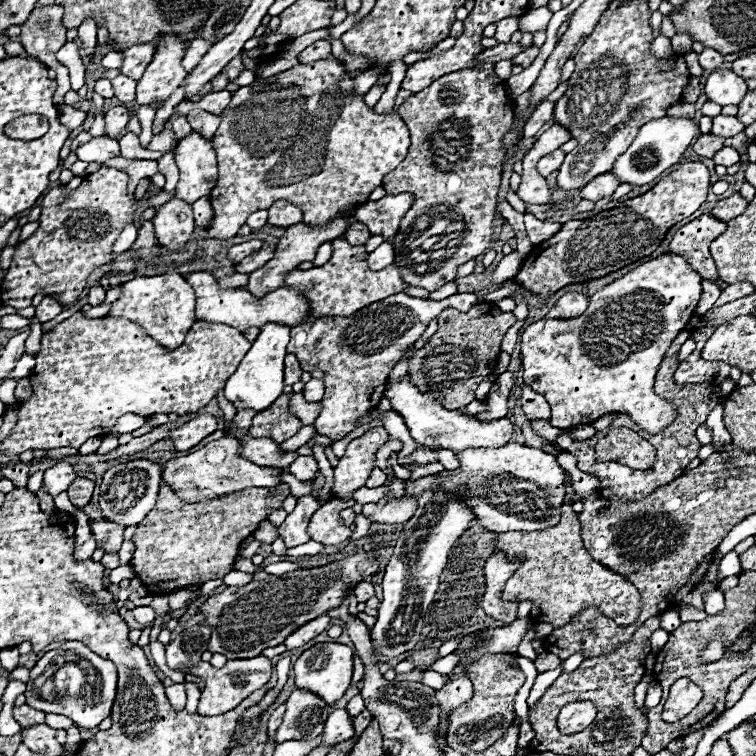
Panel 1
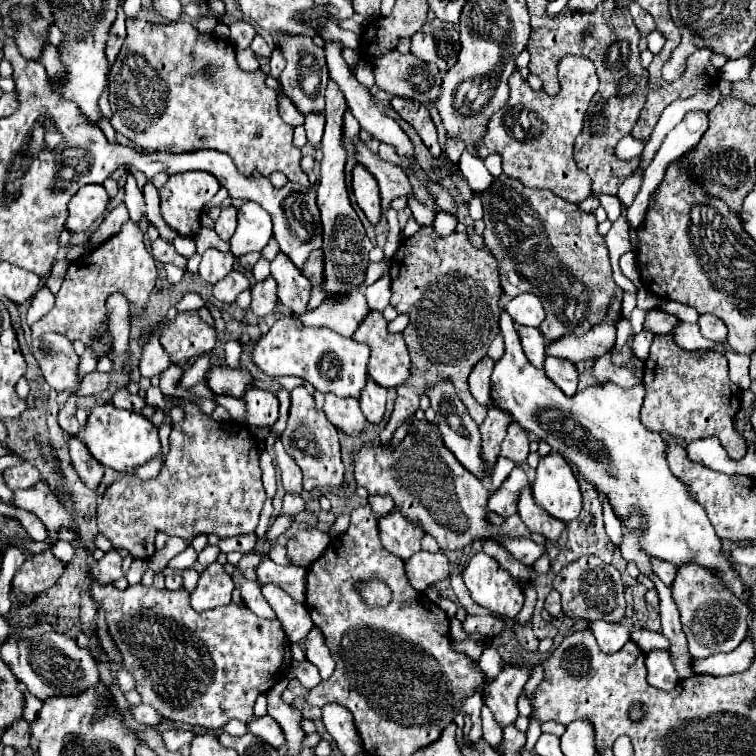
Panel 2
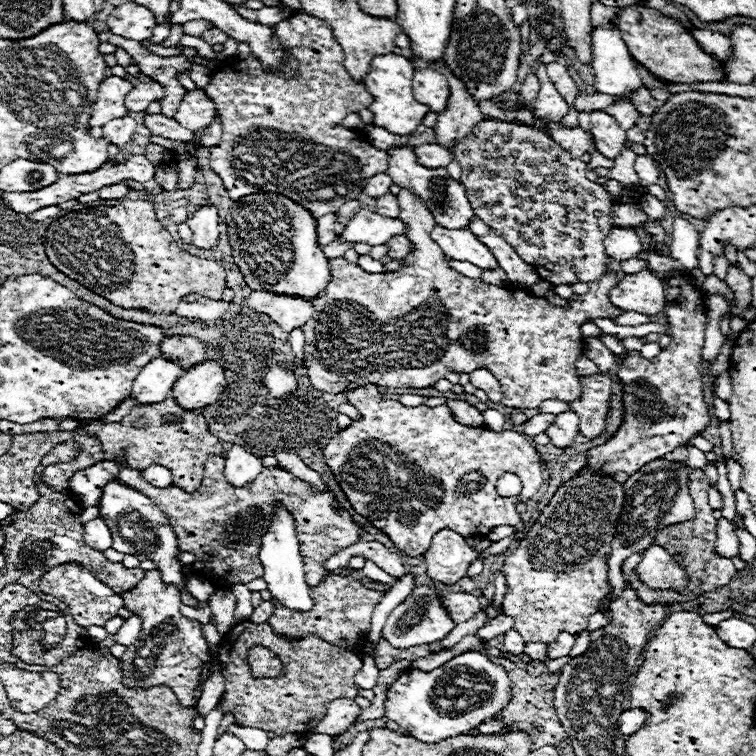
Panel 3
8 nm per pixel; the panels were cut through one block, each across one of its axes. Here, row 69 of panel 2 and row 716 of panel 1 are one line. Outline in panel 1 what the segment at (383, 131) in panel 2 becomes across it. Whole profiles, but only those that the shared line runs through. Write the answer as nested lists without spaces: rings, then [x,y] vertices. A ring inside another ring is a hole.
[[[340,708],[340,710],[334,710],[326,724],[324,724],[324,732],[322,732],[322,740],[318,746],[334,746],[338,742],[344,742],[348,738],[352,738],[354,734],[354,726],[352,726],[352,718],[350,714]]]

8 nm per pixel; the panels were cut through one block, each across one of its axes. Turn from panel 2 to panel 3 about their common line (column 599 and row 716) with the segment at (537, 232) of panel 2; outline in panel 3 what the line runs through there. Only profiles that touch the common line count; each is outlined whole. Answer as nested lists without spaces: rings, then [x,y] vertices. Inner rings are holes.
[[[250,620],[238,622],[230,632],[222,636],[220,642],[220,668],[226,680],[226,692],[222,702],[222,712],[234,714],[234,724],[242,728],[260,728],[284,734],[306,734],[324,718],[326,708],[336,698],[358,696],[358,686],[354,684],[356,672],[362,668],[362,660],[340,646],[328,644],[318,636],[306,636],[290,640],[272,632],[268,624],[254,624]],[[254,644],[264,644],[272,648],[280,660],[284,660],[286,674],[282,678],[252,678],[246,662],[248,648]]]

